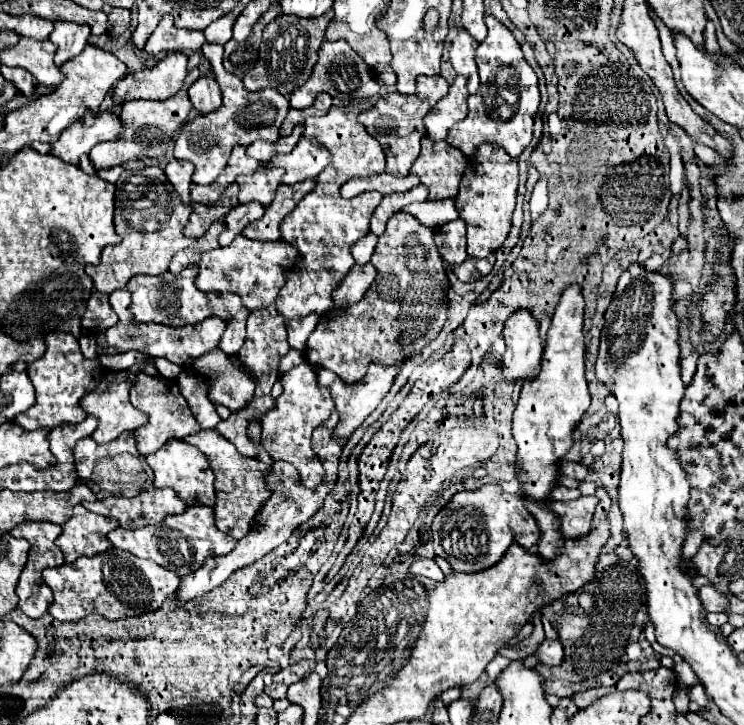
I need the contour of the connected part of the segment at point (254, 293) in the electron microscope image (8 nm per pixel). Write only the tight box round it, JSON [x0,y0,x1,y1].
[197,221,301,311]

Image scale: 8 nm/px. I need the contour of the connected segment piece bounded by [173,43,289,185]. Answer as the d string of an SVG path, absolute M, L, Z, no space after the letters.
M203 45L203 55L211 61L213 73L217 77L217 83L223 93L223 105L213 113L201 113L197 119L187 121L185 127L175 137L175 159L187 159L195 165L193 183L197 185L211 185L225 169L227 159L231 155L231 149L235 145L251 145L257 139L265 141L277 141L279 139L279 127L289 111L289 101L275 89L267 87L255 93L255 97L243 87L241 79L227 73L221 65L223 59L223 47L221 45Z

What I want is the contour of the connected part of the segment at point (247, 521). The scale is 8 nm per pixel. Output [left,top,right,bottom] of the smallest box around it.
[185,429,271,539]

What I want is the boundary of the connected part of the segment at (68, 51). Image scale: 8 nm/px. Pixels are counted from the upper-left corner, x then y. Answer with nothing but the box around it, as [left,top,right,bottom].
[49,21,91,67]

